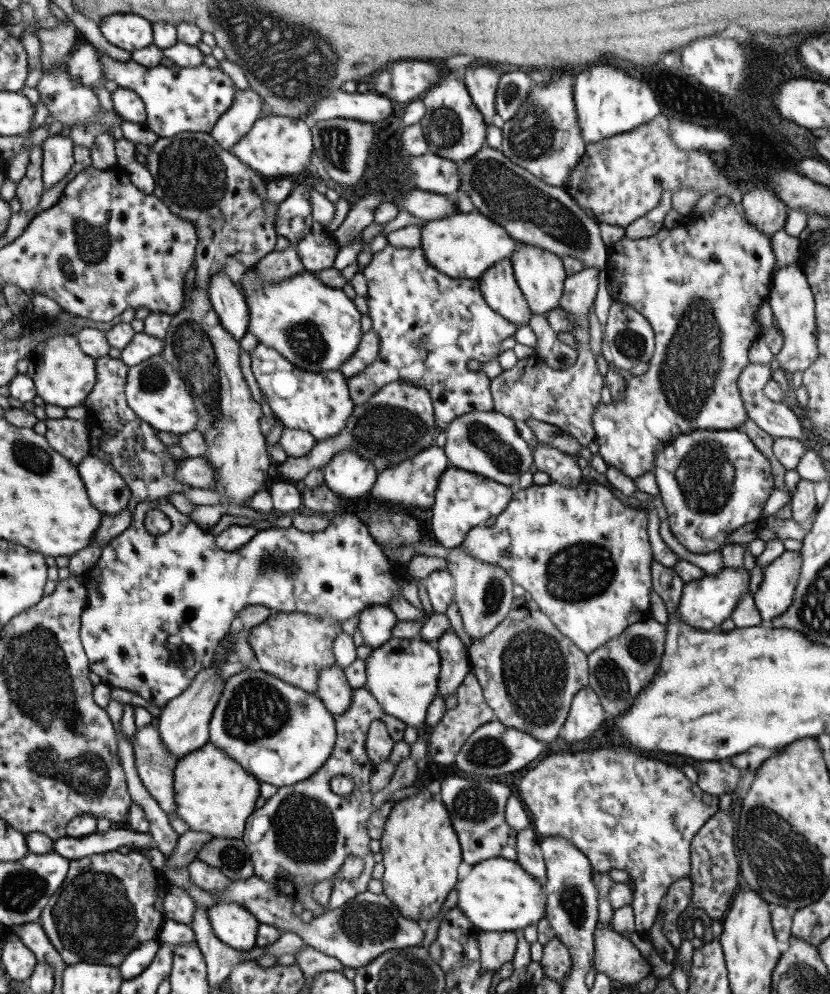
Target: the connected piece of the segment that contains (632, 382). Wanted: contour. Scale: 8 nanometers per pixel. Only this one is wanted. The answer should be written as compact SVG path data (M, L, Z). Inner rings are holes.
M730 203L725 208L717 208L713 204L707 211L701 213L699 218L686 219L682 224L667 229L665 232L655 233L647 238L631 239L625 236L616 240L614 244L607 246L607 262L609 266L609 292L611 299L615 303L634 308L650 324L654 334L654 351L648 360L647 371L641 375L632 376L626 380L624 396L619 401L611 400L611 404L597 404L593 415L591 415L591 426L593 426L594 442L597 444L597 454L601 456L607 468L615 468L618 472L629 479L637 478L641 474L653 472L655 464L655 453L665 443L671 442L673 438L687 434L692 431L719 431L719 430L740 430L741 425L747 421L744 403L741 401L737 379L739 373L747 366L747 349L753 342L755 343L761 336L760 329L756 321L756 312L768 295L770 280L772 279L775 259L771 251L771 235L759 232L751 226L745 219L740 203Z

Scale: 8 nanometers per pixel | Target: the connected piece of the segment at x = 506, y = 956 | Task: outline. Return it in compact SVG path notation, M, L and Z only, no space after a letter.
M480 931L476 941L483 971L496 972L513 958L516 946L514 931Z

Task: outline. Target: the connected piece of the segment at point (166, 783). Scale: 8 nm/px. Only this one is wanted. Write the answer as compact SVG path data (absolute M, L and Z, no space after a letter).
M150 724L136 727L132 741L134 767L142 785L166 815L176 816L173 792L176 760L170 757L158 730Z

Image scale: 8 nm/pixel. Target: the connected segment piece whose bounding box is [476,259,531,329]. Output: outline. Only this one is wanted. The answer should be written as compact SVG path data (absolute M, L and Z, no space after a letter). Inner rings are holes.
M510 259L493 264L476 281L483 300L493 312L512 322L516 329L527 324L531 312L514 279Z

